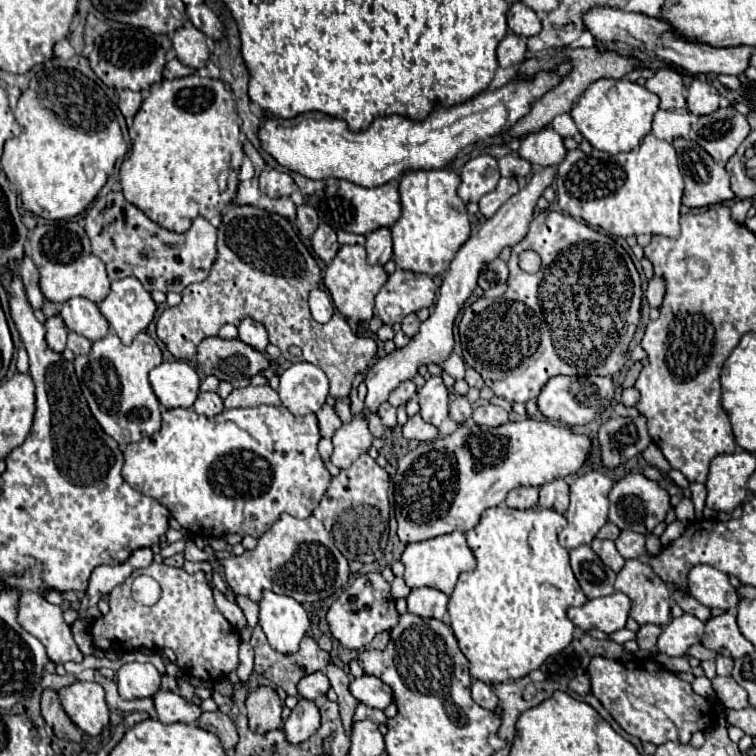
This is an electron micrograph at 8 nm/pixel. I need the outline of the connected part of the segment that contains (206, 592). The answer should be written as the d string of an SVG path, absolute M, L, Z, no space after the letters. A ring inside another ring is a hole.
M151 562L147 568L135 570L121 586L109 594L109 606L109 614L93 620L91 624L93 644L101 650L119 652L121 648L123 652L131 652L137 648L167 646L175 652L175 664L181 670L189 670L189 676L203 682L219 682L239 666L239 632L213 604L213 592L205 572L187 574L183 568ZM137 574L157 578L163 590L157 604L145 606L133 600L131 584Z

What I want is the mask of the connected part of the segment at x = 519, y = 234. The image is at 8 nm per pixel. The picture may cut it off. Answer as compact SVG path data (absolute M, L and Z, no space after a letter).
M543 168L541 172L537 172L531 182L527 184L527 188L523 188L521 192L517 192L513 198L509 198L493 218L487 218L485 224L481 226L481 230L477 232L477 236L471 236L455 254L449 272L443 276L443 284L439 290L439 298L435 308L431 310L429 318L425 322L421 322L419 332L409 340L407 346L397 348L395 352L387 354L385 358L379 358L369 370L367 370L367 398L365 398L365 406L375 412L379 408L381 402L385 402L389 398L389 394L405 380L413 380L417 374L417 368L421 364L441 364L445 362L455 346L455 338L453 338L453 322L463 306L463 302L473 294L473 290L477 288L477 278L481 268L485 268L493 258L499 256L499 252L505 246L513 246L517 244L529 230L529 220L533 218L533 210L535 210L535 202L537 198L543 194L543 190L551 184L555 176L555 168Z

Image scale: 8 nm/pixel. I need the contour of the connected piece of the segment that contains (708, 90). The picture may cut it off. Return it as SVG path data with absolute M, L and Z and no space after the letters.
M693 80L687 92L687 108L695 116L713 114L719 108L719 92L707 82Z

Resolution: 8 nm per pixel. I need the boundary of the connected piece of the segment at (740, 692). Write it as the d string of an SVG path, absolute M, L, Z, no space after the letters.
M717 676L717 678L713 680L713 688L715 688L719 700L721 700L727 708L731 708L731 710L743 710L743 708L749 706L747 692L745 692L731 676L727 676L727 678Z

